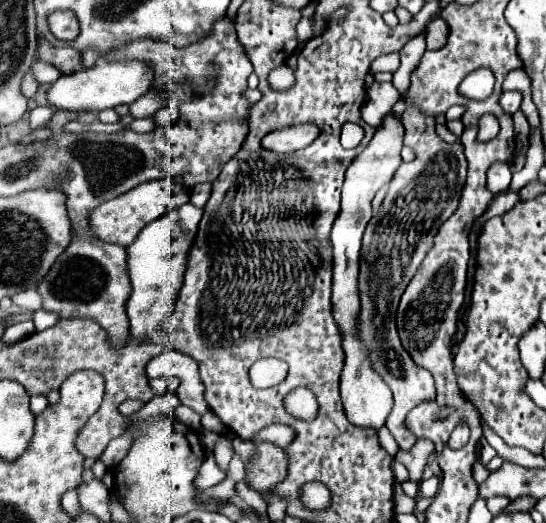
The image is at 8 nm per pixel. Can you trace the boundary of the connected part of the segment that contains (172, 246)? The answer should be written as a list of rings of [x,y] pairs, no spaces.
[[[190,201],[168,215],[148,223],[136,237],[136,241],[128,247],[128,271],[132,279],[132,295],[128,299],[126,311],[130,319],[130,335],[134,339],[150,339],[160,329],[164,317],[172,313],[174,301],[178,299],[178,291],[182,285],[186,255],[194,243],[198,223],[202,219],[202,209],[194,207]]]

